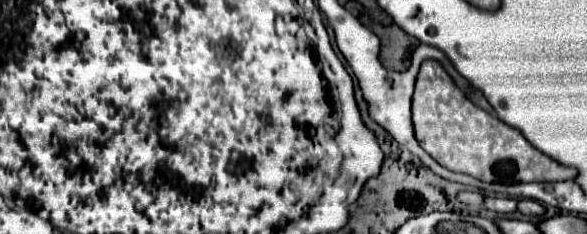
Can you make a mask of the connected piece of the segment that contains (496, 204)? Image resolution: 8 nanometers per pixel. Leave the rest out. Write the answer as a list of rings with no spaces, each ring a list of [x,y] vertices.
[[[485,198],[483,206],[485,206],[487,210],[499,212],[499,214],[515,212],[515,200],[513,200],[513,198]]]

